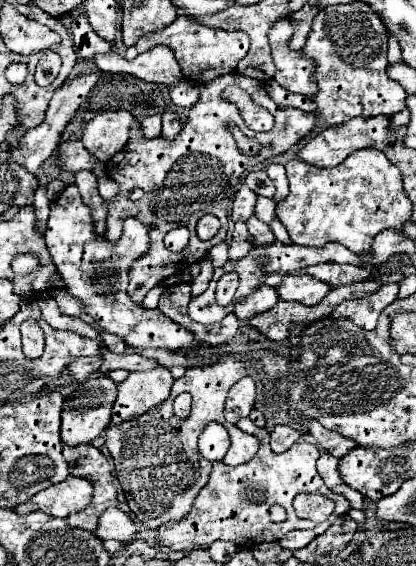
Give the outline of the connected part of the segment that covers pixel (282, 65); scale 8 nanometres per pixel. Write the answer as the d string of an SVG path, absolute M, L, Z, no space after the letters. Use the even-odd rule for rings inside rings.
M278 19L268 33L272 59L276 63L274 79L286 91L300 93L312 99L318 93L318 87L314 81L316 63L304 57L302 51L292 51L288 47L288 39L292 39L292 25L288 19Z

